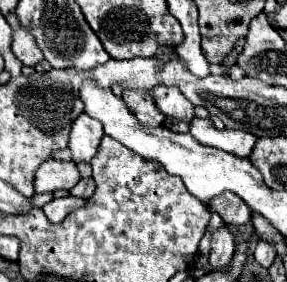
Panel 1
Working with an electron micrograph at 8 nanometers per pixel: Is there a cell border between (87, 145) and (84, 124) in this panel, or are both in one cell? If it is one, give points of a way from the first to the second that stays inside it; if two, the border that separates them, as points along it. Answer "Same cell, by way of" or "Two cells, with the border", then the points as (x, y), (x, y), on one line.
Same cell, by way of (85, 134)

